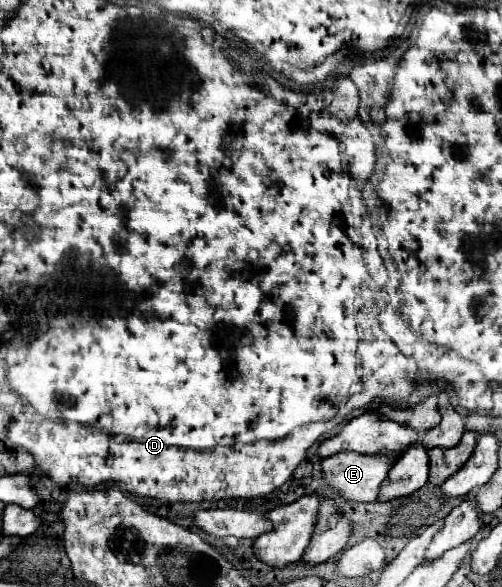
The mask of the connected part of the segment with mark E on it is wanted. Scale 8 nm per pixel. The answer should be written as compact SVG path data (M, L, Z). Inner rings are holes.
M338 452L322 460L324 478L334 490L338 490L350 502L374 502L380 494L382 482L388 478L394 460L384 454L358 454L358 452Z

